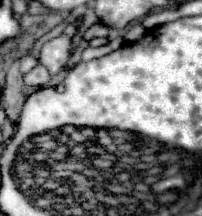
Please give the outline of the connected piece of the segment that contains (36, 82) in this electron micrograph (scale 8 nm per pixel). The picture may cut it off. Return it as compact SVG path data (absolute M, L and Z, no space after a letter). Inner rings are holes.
M36 66L28 74L28 86L32 86L32 88L44 88L44 86L48 86L48 80L50 80L50 74L44 66Z

